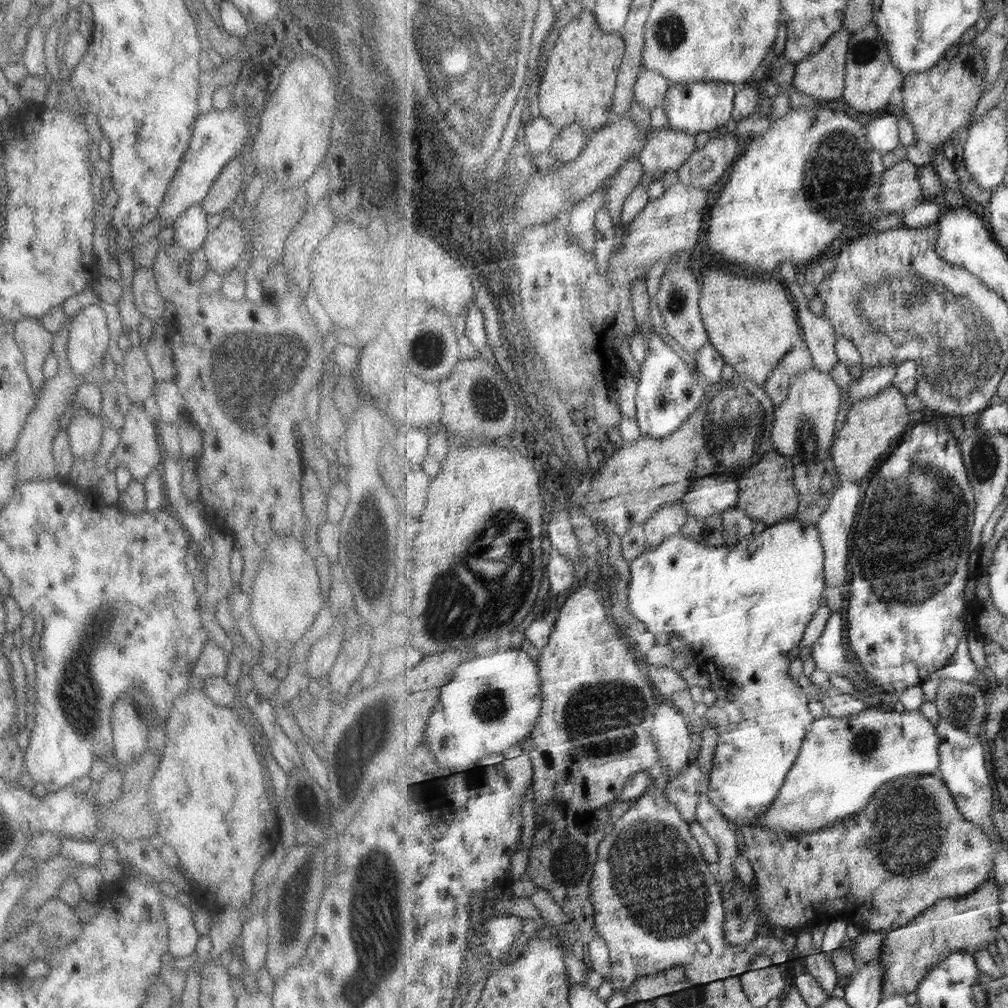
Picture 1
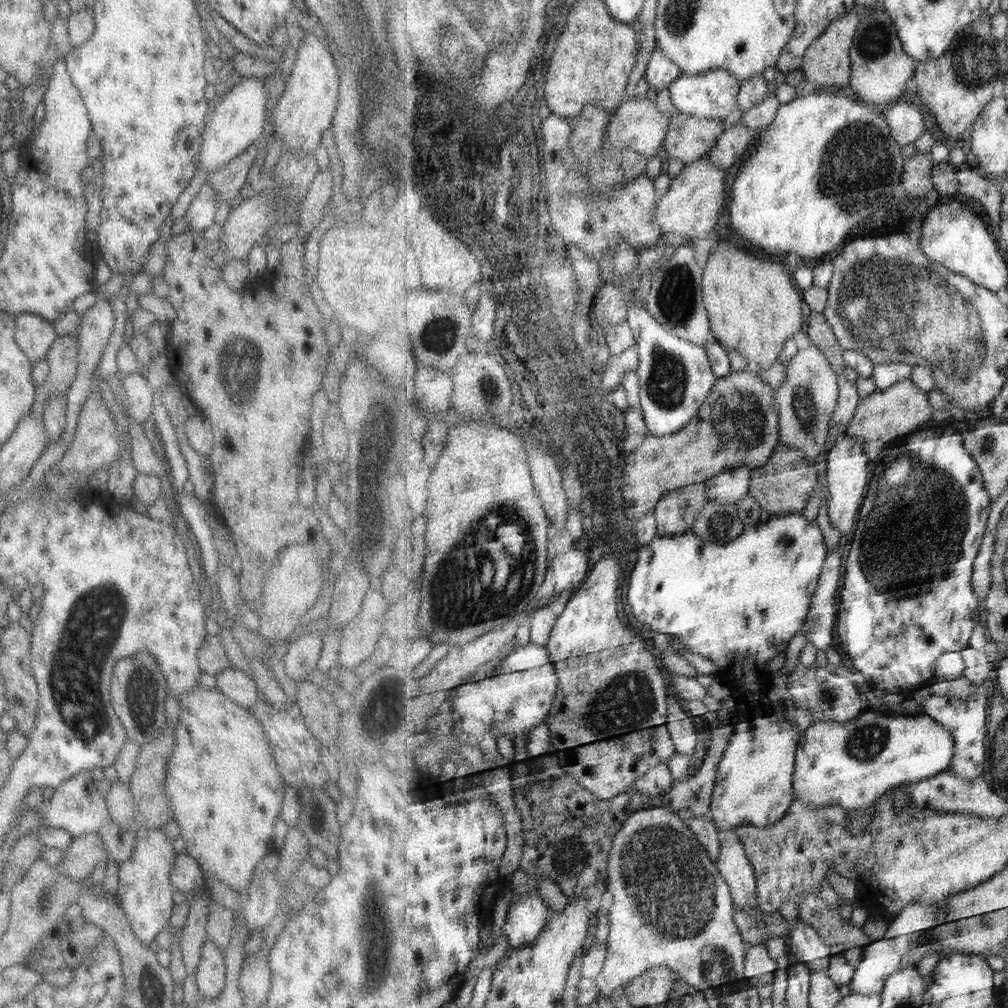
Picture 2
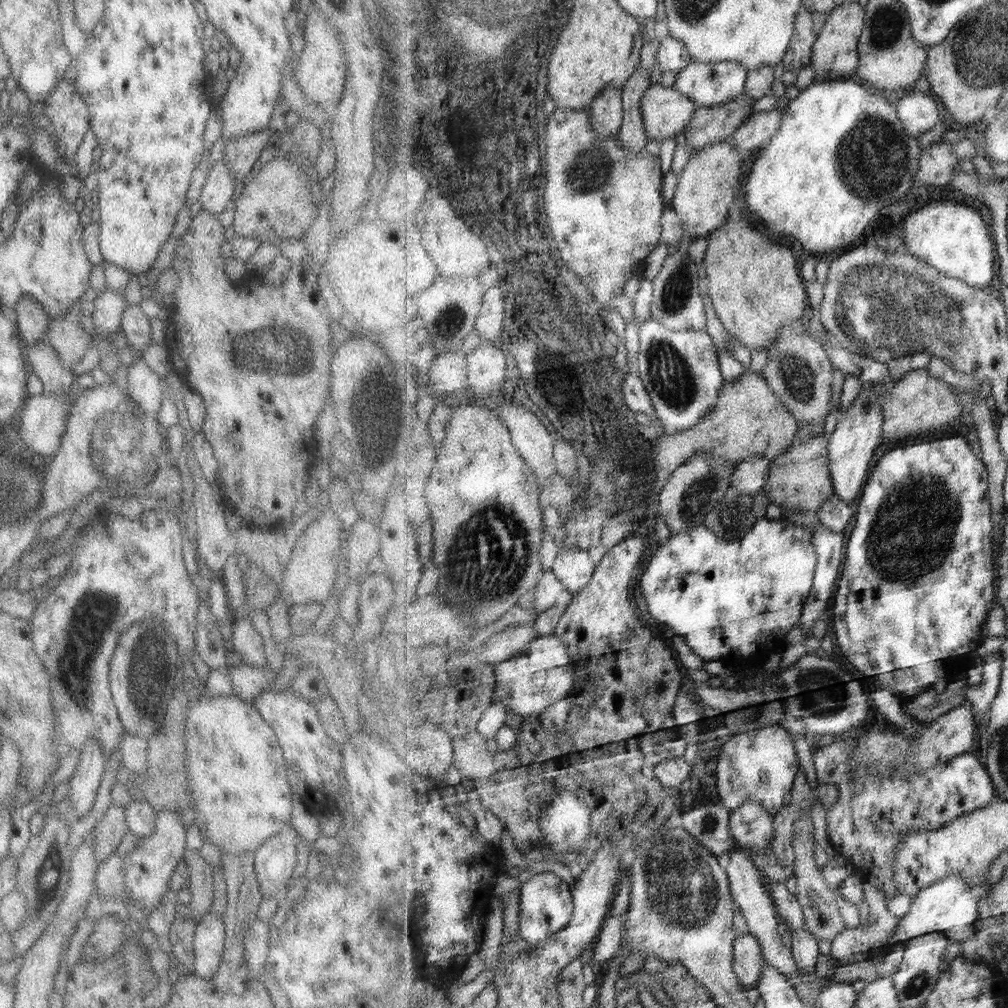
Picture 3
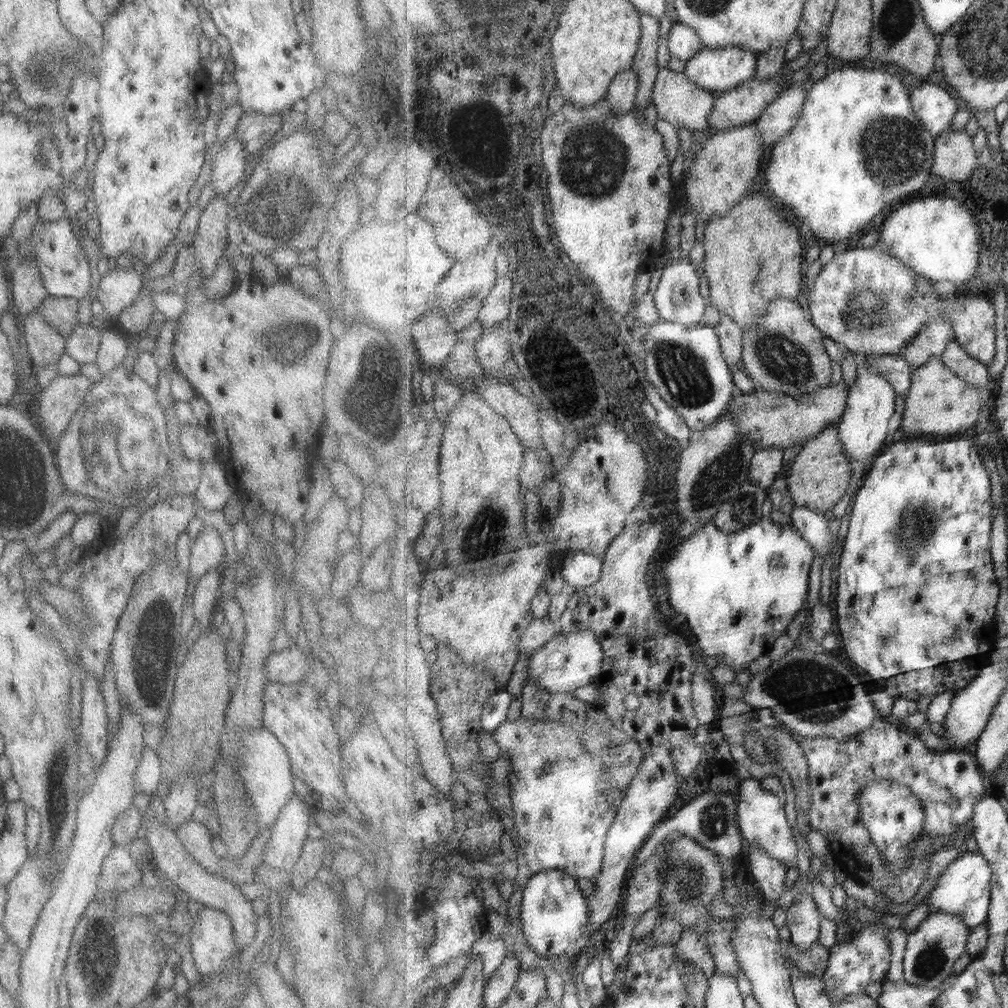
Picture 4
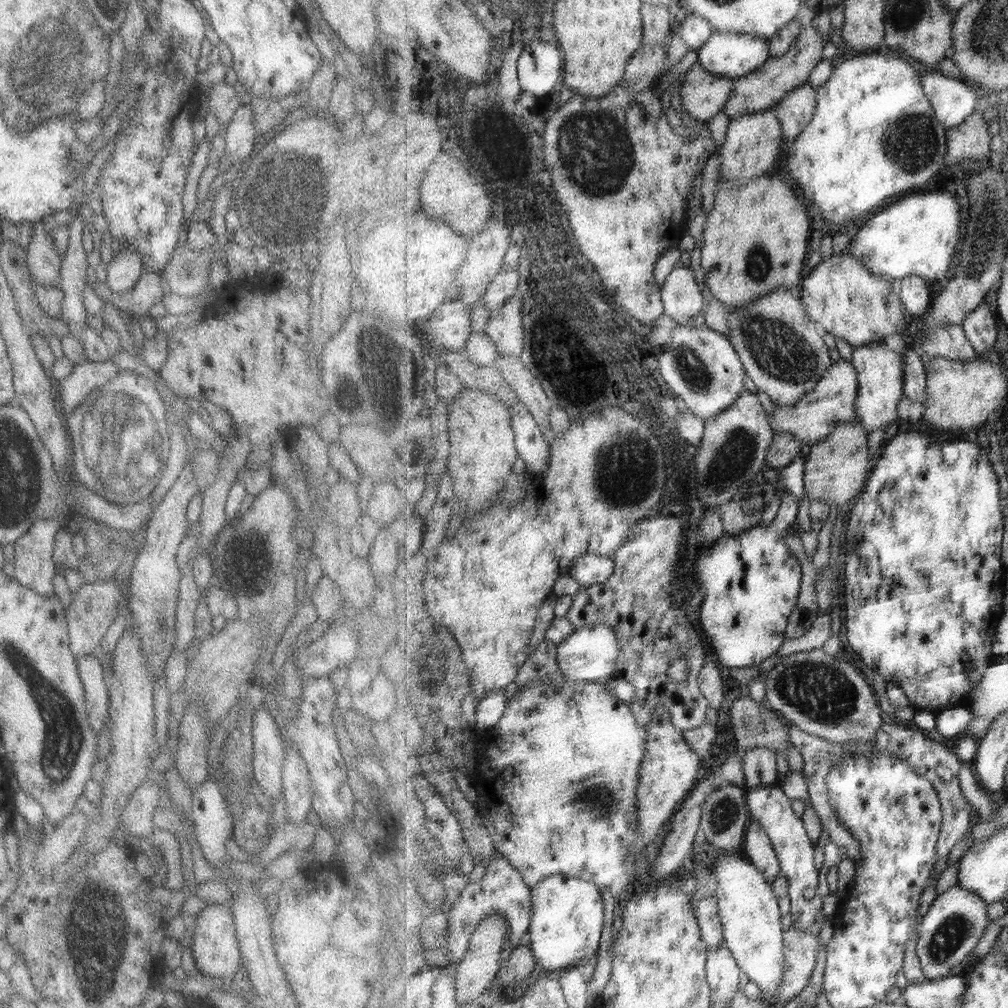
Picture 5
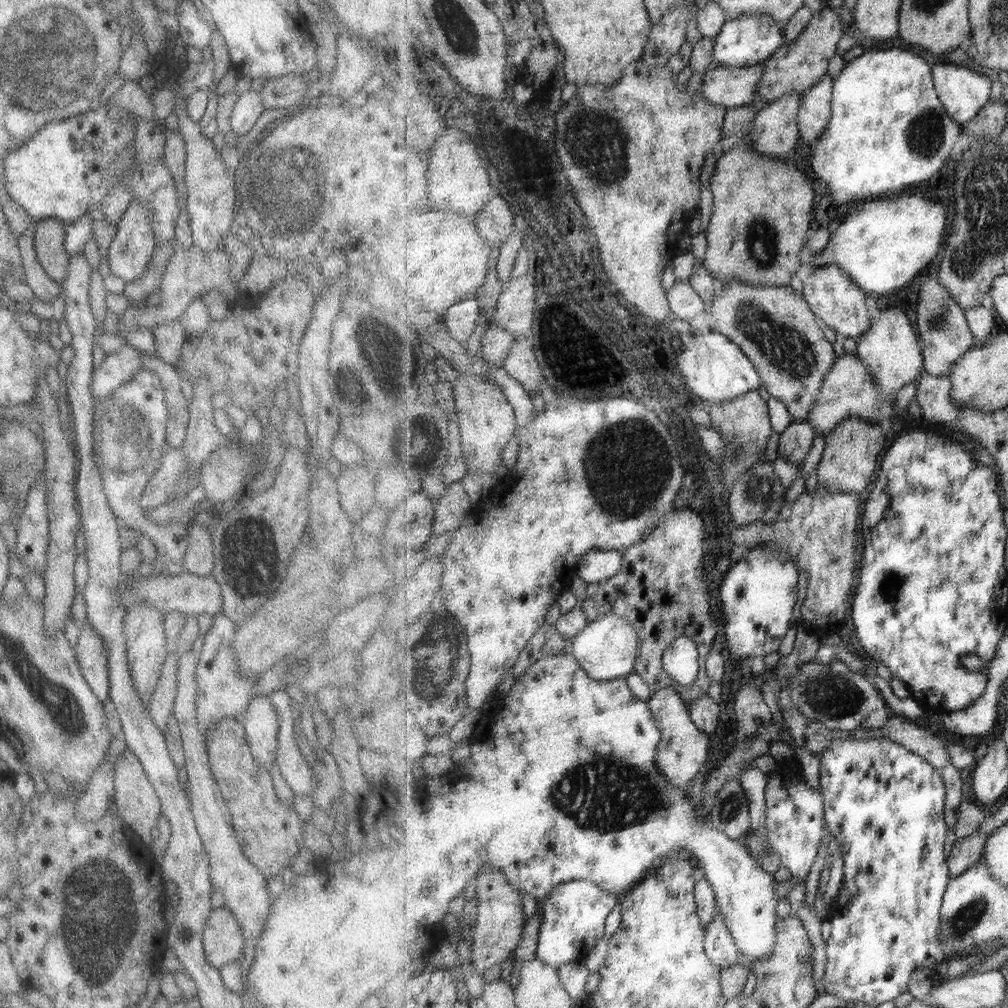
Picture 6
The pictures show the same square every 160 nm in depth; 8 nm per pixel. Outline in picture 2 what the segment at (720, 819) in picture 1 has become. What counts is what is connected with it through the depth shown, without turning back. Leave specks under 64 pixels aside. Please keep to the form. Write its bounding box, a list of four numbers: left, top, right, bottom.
[716,828,762,924]

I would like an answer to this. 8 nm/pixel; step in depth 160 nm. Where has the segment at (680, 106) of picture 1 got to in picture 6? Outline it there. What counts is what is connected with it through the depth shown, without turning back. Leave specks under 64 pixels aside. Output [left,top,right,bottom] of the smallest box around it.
[712,14,785,68]

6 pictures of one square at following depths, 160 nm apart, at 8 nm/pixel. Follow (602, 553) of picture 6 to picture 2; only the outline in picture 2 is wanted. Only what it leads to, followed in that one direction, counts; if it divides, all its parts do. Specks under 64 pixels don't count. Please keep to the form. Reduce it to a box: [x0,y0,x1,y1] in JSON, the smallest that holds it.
[552,545,589,593]

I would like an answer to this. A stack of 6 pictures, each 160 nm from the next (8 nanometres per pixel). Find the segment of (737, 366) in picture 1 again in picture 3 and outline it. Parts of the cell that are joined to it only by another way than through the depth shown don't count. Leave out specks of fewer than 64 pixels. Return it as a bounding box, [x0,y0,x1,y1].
[702,215,807,351]

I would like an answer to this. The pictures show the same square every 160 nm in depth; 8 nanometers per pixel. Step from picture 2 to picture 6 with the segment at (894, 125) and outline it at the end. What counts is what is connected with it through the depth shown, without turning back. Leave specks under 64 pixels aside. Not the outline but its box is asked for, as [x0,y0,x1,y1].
[933,64,992,125]

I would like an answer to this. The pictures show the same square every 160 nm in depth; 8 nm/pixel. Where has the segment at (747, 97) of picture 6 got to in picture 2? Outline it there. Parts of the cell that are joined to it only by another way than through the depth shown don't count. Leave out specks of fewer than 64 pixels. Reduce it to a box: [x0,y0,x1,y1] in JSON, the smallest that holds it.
[601,92,673,158]

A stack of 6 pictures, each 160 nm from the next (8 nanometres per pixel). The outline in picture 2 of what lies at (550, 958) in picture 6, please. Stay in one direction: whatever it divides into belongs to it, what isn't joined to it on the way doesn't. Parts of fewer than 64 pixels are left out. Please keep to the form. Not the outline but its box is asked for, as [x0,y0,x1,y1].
[502,889,552,947]

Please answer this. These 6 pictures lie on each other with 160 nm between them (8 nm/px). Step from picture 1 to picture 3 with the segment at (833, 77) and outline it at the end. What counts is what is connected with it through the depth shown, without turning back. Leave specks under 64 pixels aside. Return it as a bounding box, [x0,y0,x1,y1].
[812,2,866,78]

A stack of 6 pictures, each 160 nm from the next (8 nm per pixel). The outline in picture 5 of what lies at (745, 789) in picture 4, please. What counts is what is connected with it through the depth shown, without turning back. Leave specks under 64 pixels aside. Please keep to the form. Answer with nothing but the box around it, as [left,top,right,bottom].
[746,784,824,929]

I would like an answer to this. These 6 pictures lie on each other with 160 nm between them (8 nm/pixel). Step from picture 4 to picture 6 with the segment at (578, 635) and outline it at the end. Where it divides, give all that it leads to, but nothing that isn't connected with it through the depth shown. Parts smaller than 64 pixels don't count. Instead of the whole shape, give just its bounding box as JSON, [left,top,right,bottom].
[568,613,639,681]

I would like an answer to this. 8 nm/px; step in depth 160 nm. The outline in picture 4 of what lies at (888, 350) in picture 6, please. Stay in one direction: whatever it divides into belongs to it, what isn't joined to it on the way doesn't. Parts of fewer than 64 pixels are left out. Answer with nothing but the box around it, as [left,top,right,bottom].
[837,356,897,468]

